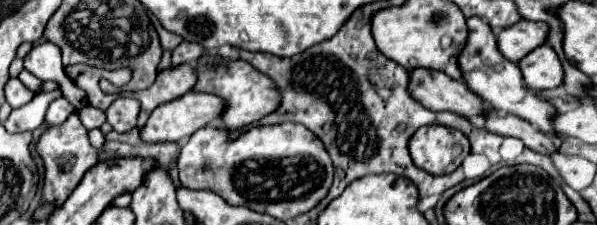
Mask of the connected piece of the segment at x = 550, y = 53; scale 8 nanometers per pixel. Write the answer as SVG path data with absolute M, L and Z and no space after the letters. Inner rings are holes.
M540 45L518 63L528 89L556 89L562 83L562 65L552 47Z

